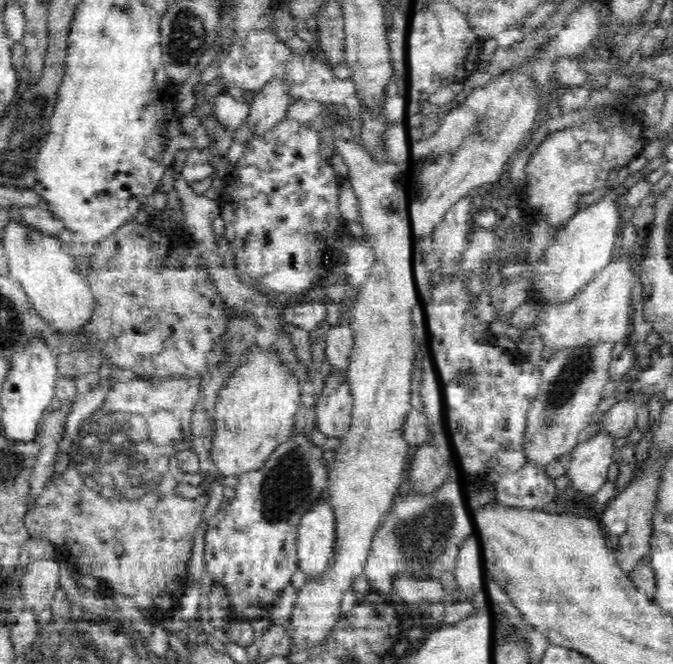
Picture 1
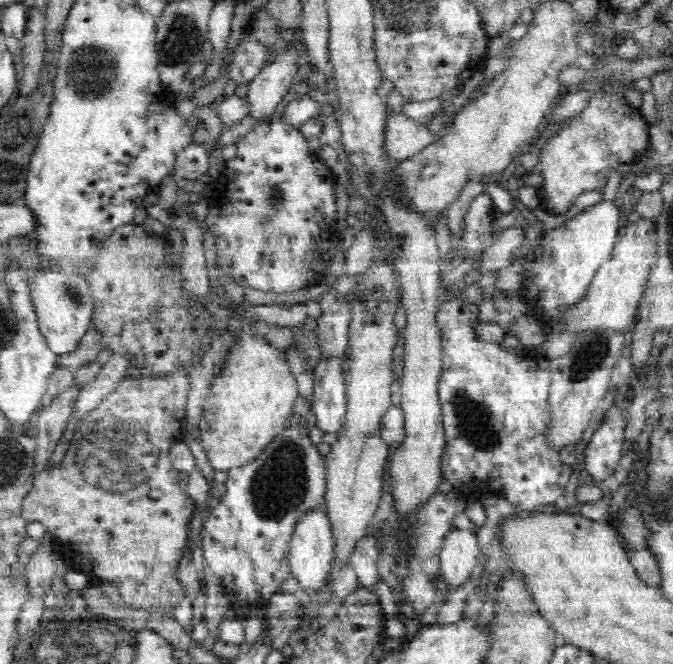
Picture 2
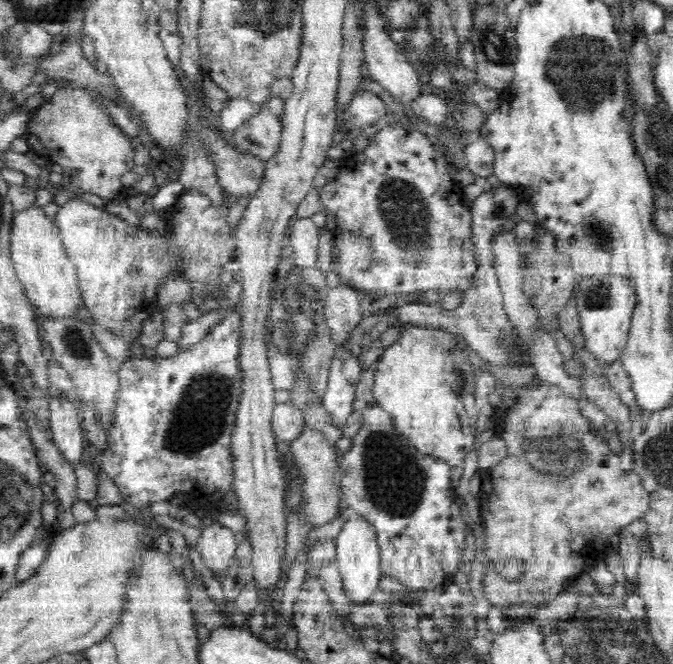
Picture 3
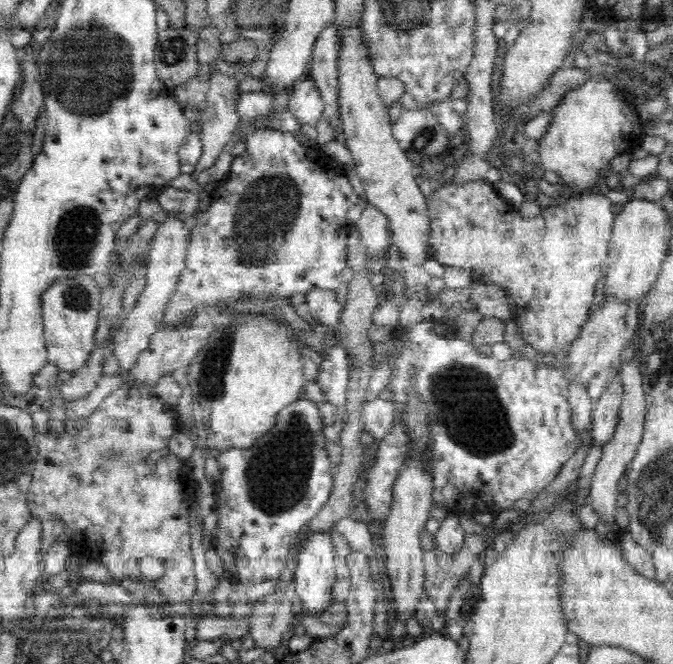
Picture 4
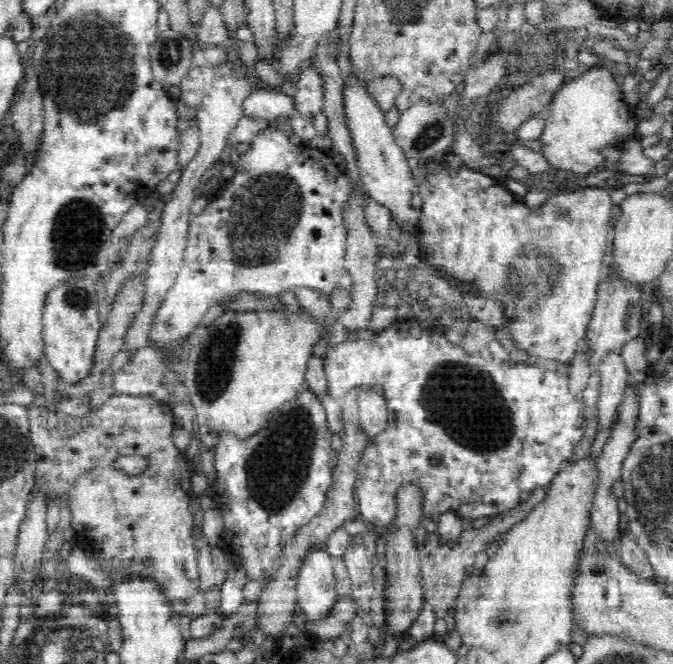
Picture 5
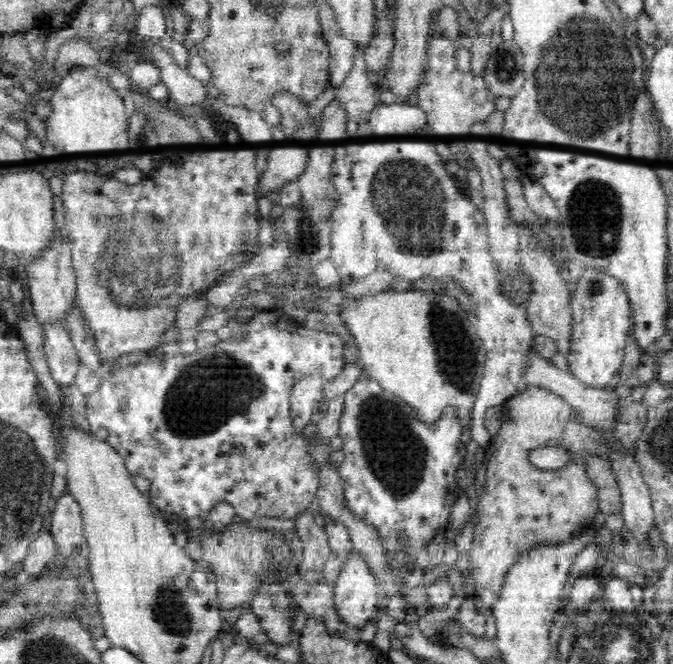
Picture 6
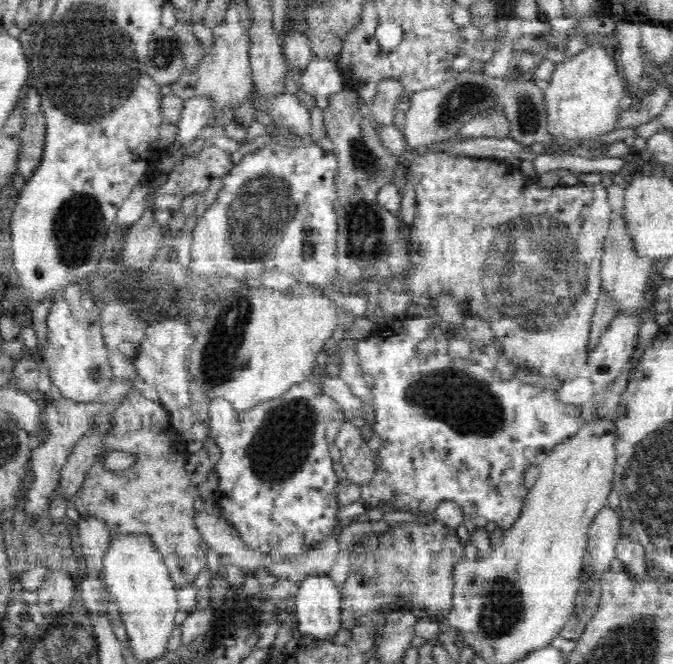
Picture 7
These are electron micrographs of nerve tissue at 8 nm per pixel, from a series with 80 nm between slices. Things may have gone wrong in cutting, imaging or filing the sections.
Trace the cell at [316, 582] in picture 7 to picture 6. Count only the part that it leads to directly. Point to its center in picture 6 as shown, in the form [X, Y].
[354, 594]

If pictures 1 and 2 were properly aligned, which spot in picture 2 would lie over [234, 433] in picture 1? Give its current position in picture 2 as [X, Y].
[228, 434]

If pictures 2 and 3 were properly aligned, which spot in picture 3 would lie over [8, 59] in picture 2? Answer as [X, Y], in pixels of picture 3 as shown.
[664, 59]

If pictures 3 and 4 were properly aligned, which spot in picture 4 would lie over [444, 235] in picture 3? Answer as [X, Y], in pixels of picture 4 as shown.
[228, 235]

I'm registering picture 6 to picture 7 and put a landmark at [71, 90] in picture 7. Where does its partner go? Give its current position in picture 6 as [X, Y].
[601, 103]

